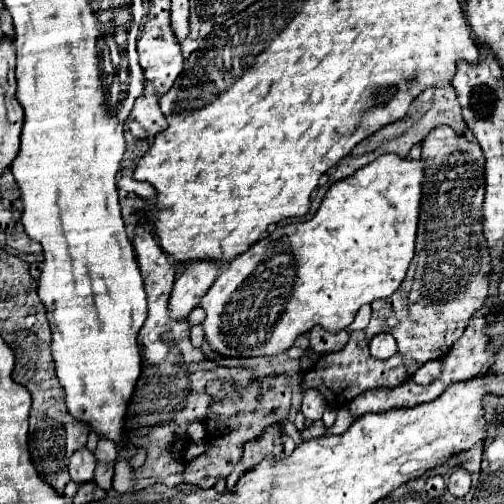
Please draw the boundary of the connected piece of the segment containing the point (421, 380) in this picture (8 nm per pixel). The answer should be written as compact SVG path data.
M430 360L430 362L426 362L422 368L418 368L414 372L412 380L418 382L418 384L428 386L428 384L432 384L440 376L440 370L442 370L442 360Z

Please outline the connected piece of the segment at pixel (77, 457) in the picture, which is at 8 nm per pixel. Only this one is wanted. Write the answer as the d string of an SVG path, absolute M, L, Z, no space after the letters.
M80 448L76 450L76 454L70 458L70 476L76 484L82 482L90 482L94 478L94 468L96 468L96 458L94 452L90 452L88 448Z

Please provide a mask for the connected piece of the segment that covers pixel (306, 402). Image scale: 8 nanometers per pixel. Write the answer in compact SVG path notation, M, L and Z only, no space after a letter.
M304 388L304 400L302 400L302 414L308 420L320 420L327 408L324 396L318 390L308 390Z

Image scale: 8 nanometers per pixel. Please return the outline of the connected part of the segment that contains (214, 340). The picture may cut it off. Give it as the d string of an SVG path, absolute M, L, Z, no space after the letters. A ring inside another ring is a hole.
M382 154L378 156L374 162L358 168L352 176L342 178L338 182L334 182L326 196L322 198L320 208L316 210L316 214L308 220L308 222L292 222L292 224L276 224L272 230L268 230L264 234L264 238L260 238L260 242L256 242L254 246L250 246L250 250L246 250L244 254L238 254L236 260L232 260L230 264L226 264L220 272L220 276L214 280L214 284L210 286L210 290L204 294L200 306L206 310L206 320L202 322L204 326L204 336L210 344L212 350L224 354L224 356L274 356L284 352L286 348L290 348L296 340L298 334L304 334L306 330L310 330L312 326L322 326L328 332L338 332L344 330L346 326L352 324L356 312L360 306L370 304L378 298L388 298L392 292L396 292L396 288L400 286L400 282L406 276L406 270L414 258L414 244L416 244L416 226L418 226L418 216L420 216L420 202L422 202L422 182L424 182L426 174L424 174L424 160L412 160L412 158L400 158L398 154Z

